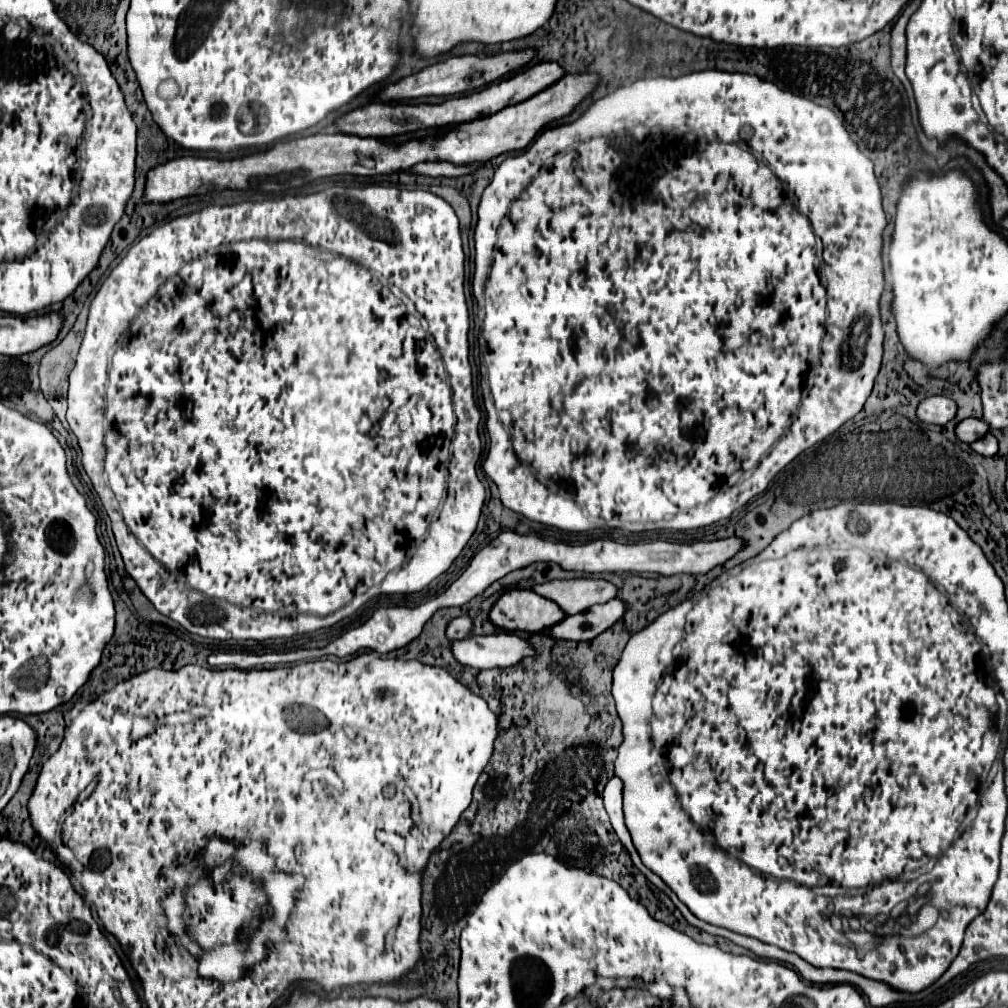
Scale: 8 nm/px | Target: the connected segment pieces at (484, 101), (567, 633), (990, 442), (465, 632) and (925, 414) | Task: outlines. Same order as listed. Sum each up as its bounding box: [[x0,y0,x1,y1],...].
[[335,63,563,137],[551,599,627,641],[971,433,999,457],[447,617,473,641],[917,395,957,425]]

